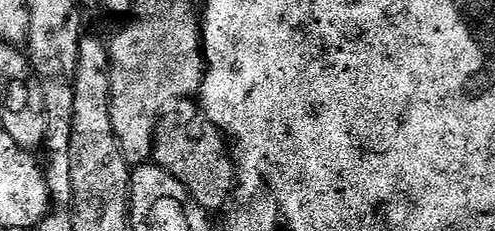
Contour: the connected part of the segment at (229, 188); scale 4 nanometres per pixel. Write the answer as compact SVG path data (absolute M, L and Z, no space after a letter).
M179 99L174 104L175 110L164 112L155 126L155 142L151 145L154 164L181 182L203 209L226 210L237 184L235 158L229 142L194 100Z

